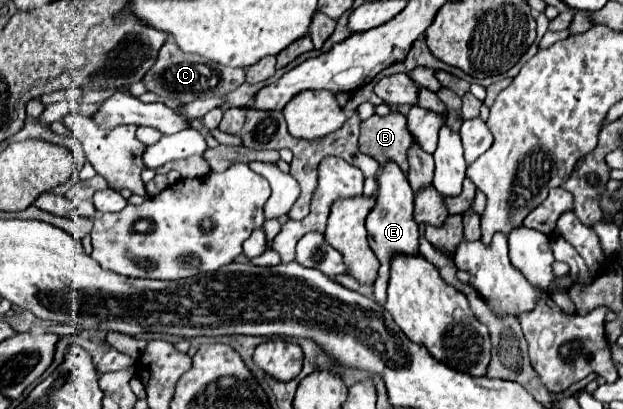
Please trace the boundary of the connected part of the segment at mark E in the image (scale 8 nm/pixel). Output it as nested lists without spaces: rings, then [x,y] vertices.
[[[388,163],[380,169],[378,175],[378,195],[376,195],[376,207],[370,211],[368,219],[366,219],[366,229],[368,229],[368,237],[370,237],[370,247],[376,253],[378,261],[380,261],[380,269],[378,269],[378,277],[374,283],[374,297],[376,301],[382,299],[382,303],[386,301],[386,285],[388,285],[388,277],[390,277],[390,261],[394,255],[402,253],[402,255],[418,255],[418,239],[420,239],[420,231],[418,231],[418,223],[412,217],[414,211],[414,193],[408,185],[408,179],[404,173],[400,173],[400,169],[394,163]]]

